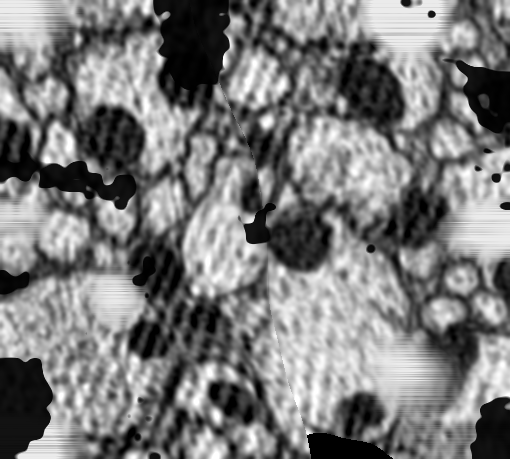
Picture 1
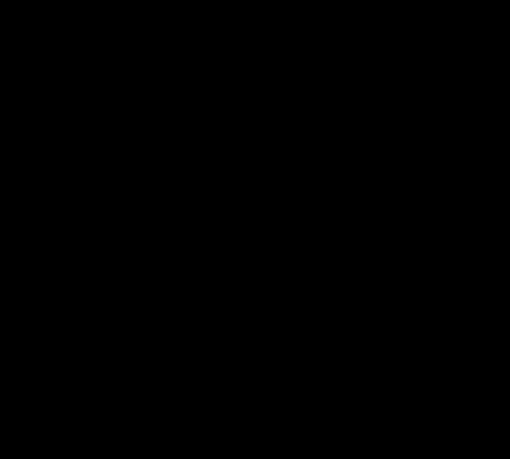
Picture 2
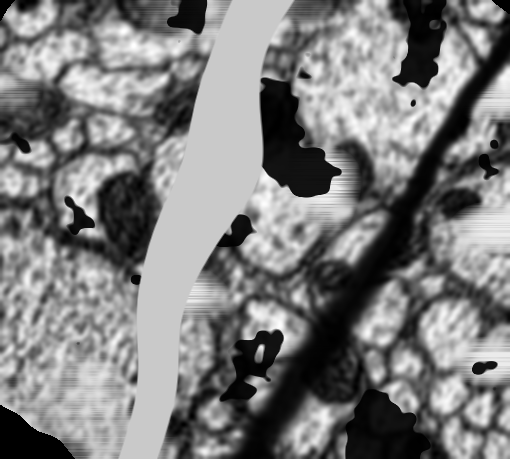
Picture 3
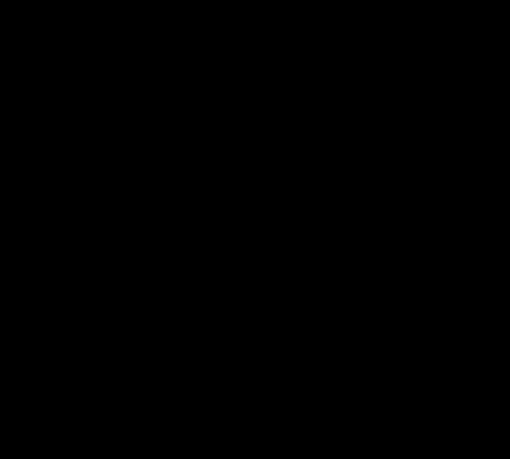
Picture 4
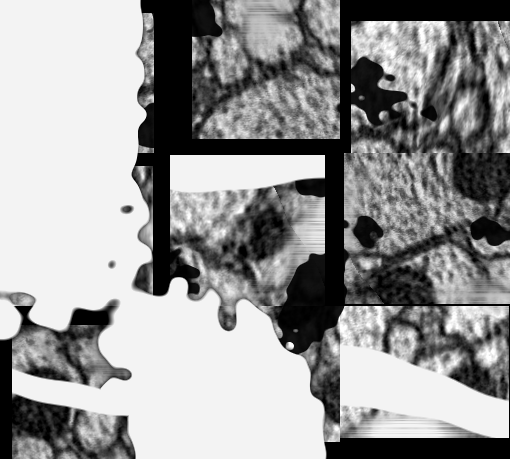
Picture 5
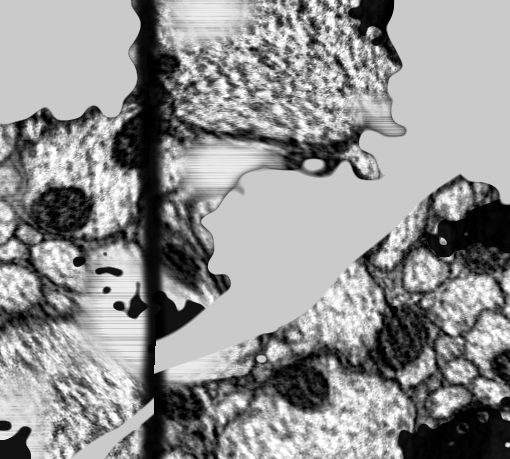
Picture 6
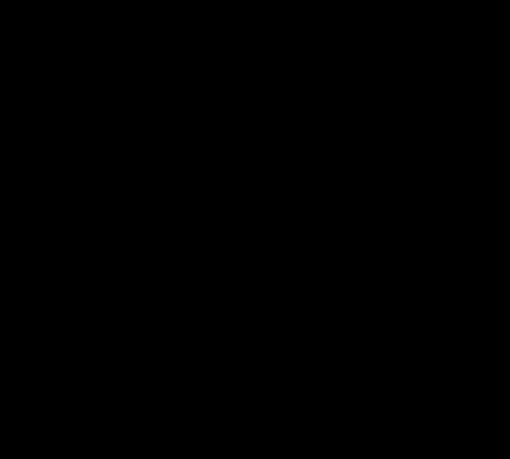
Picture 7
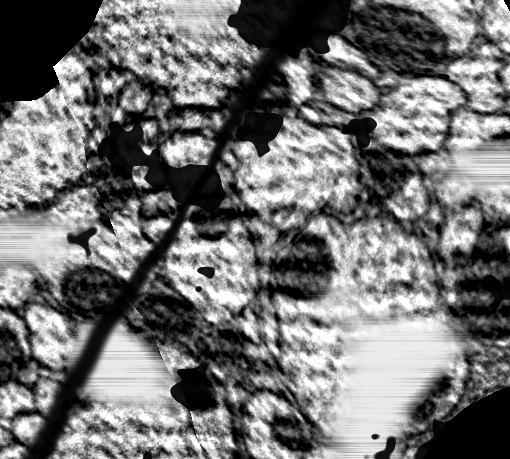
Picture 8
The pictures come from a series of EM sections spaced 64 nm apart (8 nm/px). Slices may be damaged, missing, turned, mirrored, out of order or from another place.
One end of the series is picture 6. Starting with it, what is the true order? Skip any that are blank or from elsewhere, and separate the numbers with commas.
6, 3, 1, 8, 5

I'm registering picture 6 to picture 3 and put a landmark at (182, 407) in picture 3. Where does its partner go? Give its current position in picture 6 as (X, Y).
(170, 80)

